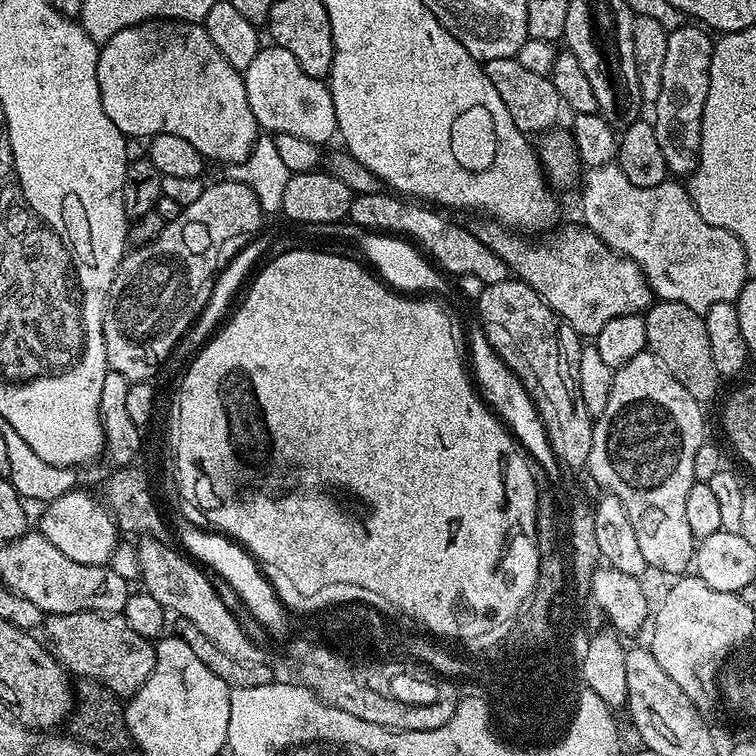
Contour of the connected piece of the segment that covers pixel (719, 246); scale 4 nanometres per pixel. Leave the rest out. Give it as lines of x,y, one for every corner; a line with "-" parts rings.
613,162
601,168
587,169
583,173
579,192
583,227
589,228
607,248
633,260
644,271
648,285
659,299
682,302
682,306
690,306
690,310
703,314
718,302
736,301
742,286
750,279
742,242
738,242
734,233
710,226
706,218
698,214
683,183
669,178
658,186
639,188
626,178
626,174
622,174
620,165

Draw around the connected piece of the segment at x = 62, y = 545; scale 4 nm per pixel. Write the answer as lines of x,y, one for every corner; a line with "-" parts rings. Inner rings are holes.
73,490
45,503
40,516
38,531
44,535
46,542
62,550
66,558
83,564
108,564
112,559
118,543
118,529
112,513
99,499
88,492

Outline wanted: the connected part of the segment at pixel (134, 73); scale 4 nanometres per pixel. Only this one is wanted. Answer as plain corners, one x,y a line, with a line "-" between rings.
149,22
135,24
126,30
118,30
118,34
114,34
114,38
103,41
99,54
98,90
102,98
102,110
106,110
106,118
110,118
110,122
114,122
114,126
118,126
118,130
125,138
133,138
132,136
151,138
158,134
175,134
176,137
183,138
185,142
190,142
190,146
194,146
194,150
198,150
204,155
205,161
217,160
218,163
224,164
223,166
241,163
251,154
258,137
258,125
248,101
243,75
237,68
230,66
230,62
226,62
226,58
222,58
222,54
218,54
218,46
214,46
214,42
210,42
210,34
206,34
206,30
199,23

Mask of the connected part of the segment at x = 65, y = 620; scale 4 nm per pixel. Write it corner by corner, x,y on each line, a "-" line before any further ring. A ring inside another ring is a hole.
103,612
48,614
42,625
43,632
43,639
52,655
73,677
98,682
115,696
131,697
154,670
156,644
130,630
130,622
126,622
123,615

